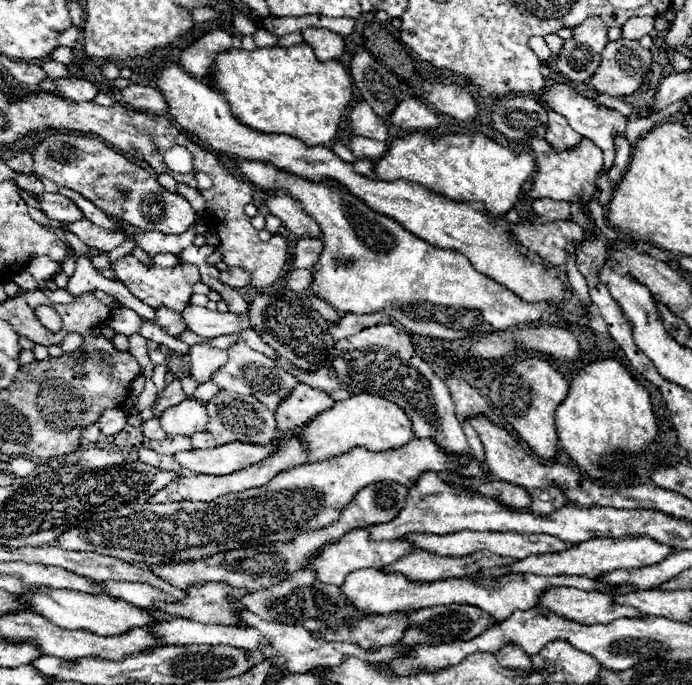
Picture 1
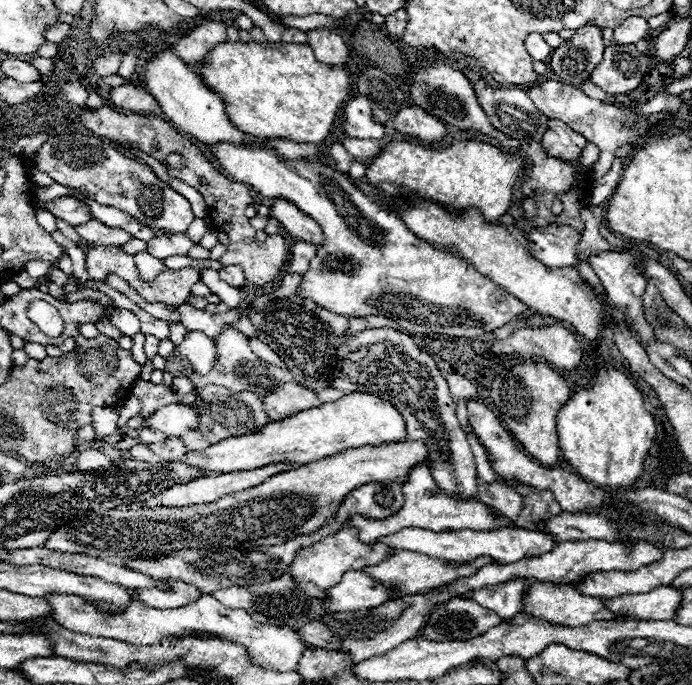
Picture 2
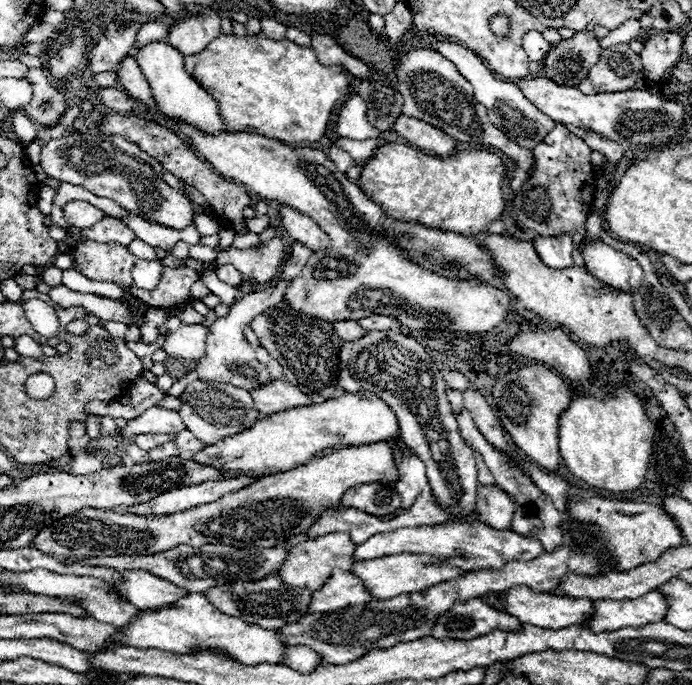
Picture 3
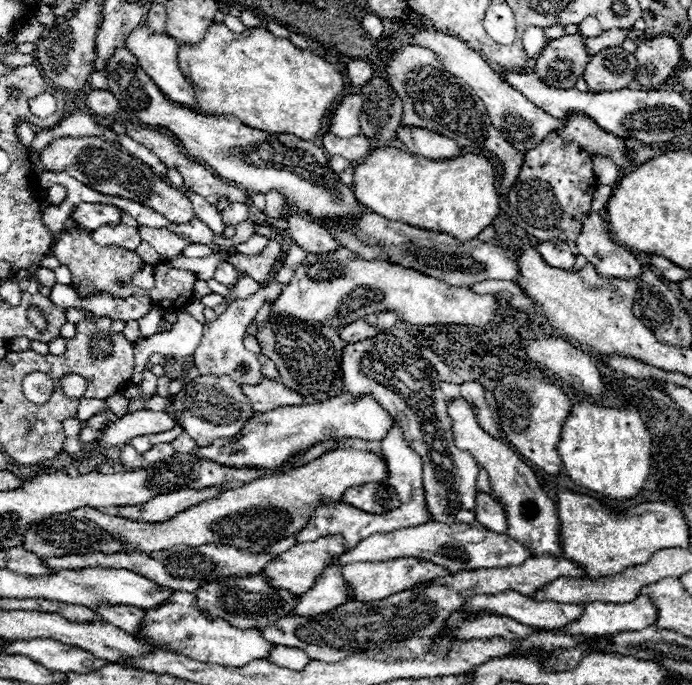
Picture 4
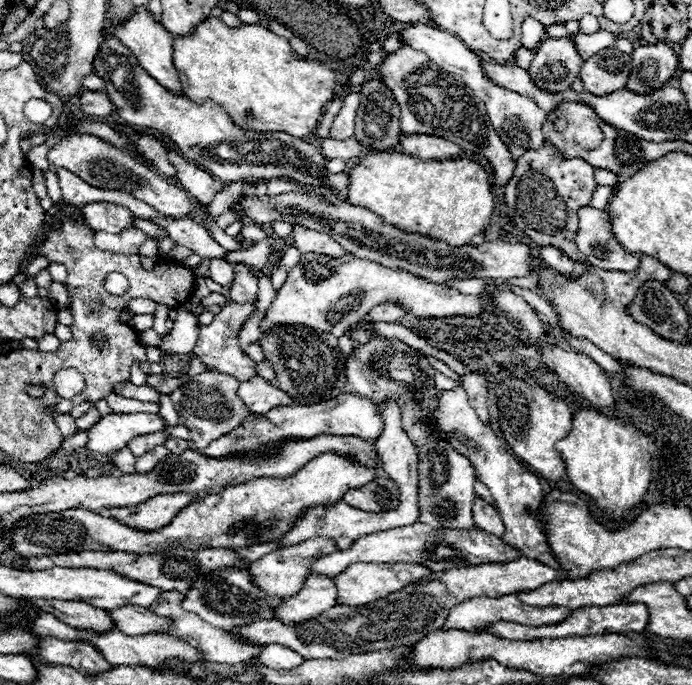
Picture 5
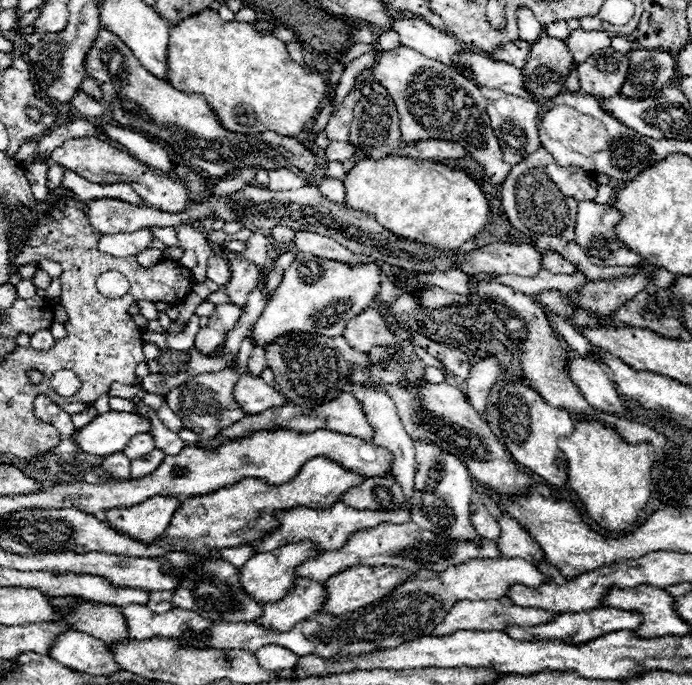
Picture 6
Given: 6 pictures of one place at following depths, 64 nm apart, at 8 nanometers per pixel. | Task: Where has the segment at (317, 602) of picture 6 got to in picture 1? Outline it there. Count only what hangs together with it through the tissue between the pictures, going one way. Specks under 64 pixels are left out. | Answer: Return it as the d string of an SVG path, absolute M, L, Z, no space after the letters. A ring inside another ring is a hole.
M356 570L354 574L346 576L346 582L340 586L340 592L354 604L356 610L364 612L394 612L406 608L424 608L424 606L438 606L438 604L472 604L482 608L484 612L496 616L498 620L506 620L514 614L514 610L530 610L536 606L540 592L548 586L570 586L578 590L602 590L610 592L610 586L604 586L596 580L586 576L558 576L558 578L540 578L534 574L508 574L498 580L480 580L472 584L472 578L450 578L442 582L426 582L426 584L412 584L402 574L382 574L378 570Z

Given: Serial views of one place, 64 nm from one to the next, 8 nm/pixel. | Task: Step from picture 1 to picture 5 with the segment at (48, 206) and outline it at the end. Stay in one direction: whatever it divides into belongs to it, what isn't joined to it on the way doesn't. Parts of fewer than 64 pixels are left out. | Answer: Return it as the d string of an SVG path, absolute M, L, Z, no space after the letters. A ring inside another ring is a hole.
M90 202L82 208L82 216L92 230L104 230L114 234L132 228L134 220L138 220L128 208L112 202Z

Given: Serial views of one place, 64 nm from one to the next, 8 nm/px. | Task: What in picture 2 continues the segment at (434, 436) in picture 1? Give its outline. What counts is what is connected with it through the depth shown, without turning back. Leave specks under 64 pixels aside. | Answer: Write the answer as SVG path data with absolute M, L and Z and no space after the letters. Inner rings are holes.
M376 328L358 332L352 338L344 338L338 346L338 372L332 386L348 392L368 392L390 402L404 418L406 440L424 442L430 454L430 474L440 490L454 494L454 498L476 498L478 476L472 450L466 434L456 420L454 400L448 392L448 384L436 368L430 354L416 346L416 342L394 328Z

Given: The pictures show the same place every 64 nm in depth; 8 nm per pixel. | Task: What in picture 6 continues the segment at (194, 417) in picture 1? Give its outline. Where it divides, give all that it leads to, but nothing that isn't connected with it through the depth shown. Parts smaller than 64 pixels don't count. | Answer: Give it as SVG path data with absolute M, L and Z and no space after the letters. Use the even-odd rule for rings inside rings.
M128 412L98 414L90 424L74 432L70 438L80 452L92 456L110 456L128 446L130 438L150 430L150 422Z

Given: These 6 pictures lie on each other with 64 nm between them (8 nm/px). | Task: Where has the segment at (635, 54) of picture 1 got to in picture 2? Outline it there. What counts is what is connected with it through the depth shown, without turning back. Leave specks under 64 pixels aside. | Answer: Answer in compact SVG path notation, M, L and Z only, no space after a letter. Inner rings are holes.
M610 44L604 48L602 62L592 70L590 82L612 96L628 94L640 86L646 72L648 56L638 52L636 46Z

